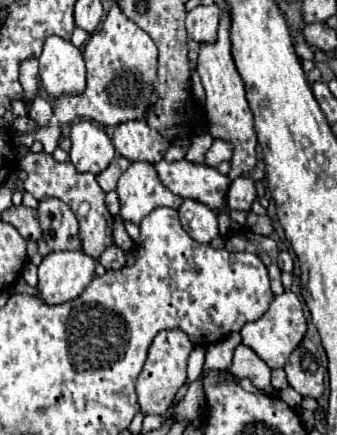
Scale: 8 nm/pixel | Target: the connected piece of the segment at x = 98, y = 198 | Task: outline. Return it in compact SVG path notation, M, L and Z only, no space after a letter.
M28 153L24 159L20 159L20 167L28 173L26 181L24 181L24 191L32 193L36 199L44 199L44 197L56 197L62 199L72 213L78 219L80 225L80 243L82 243L82 251L94 259L98 259L102 255L102 251L112 245L112 215L108 213L106 205L104 205L104 191L100 189L96 177L92 173L78 173L74 169L74 165L68 163L56 163L52 159L52 155L46 153Z

